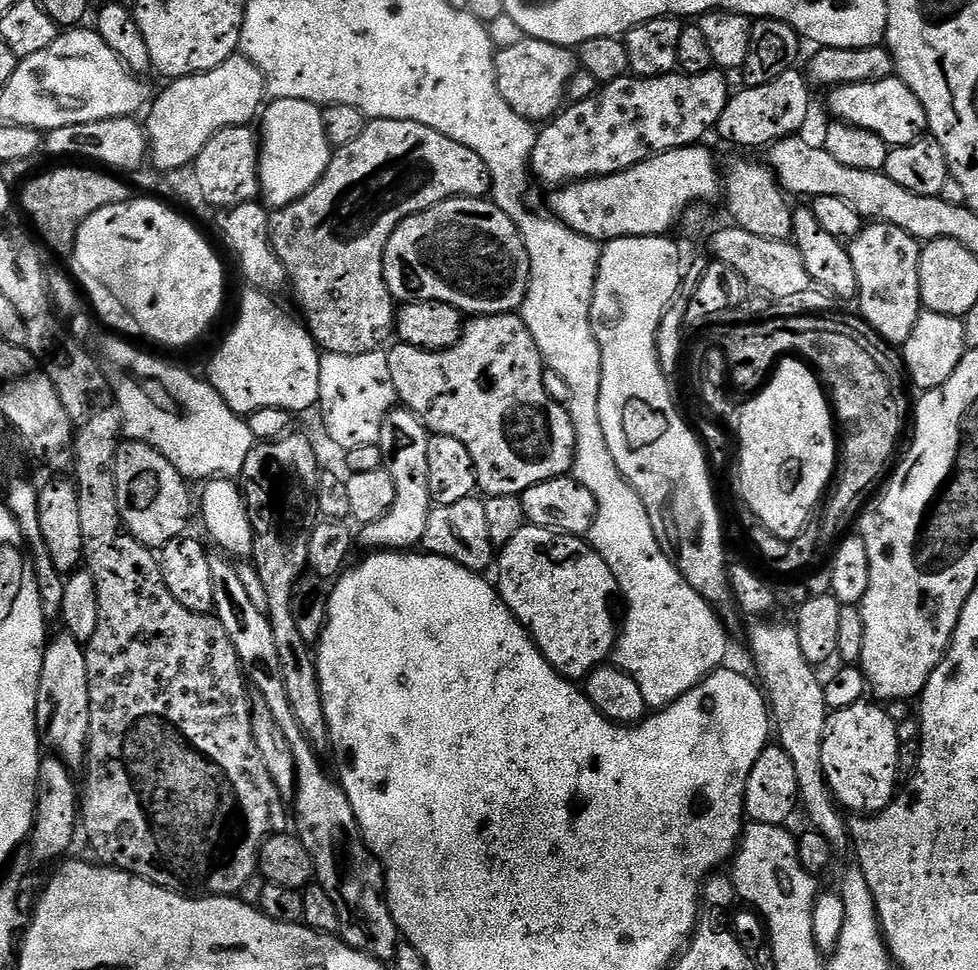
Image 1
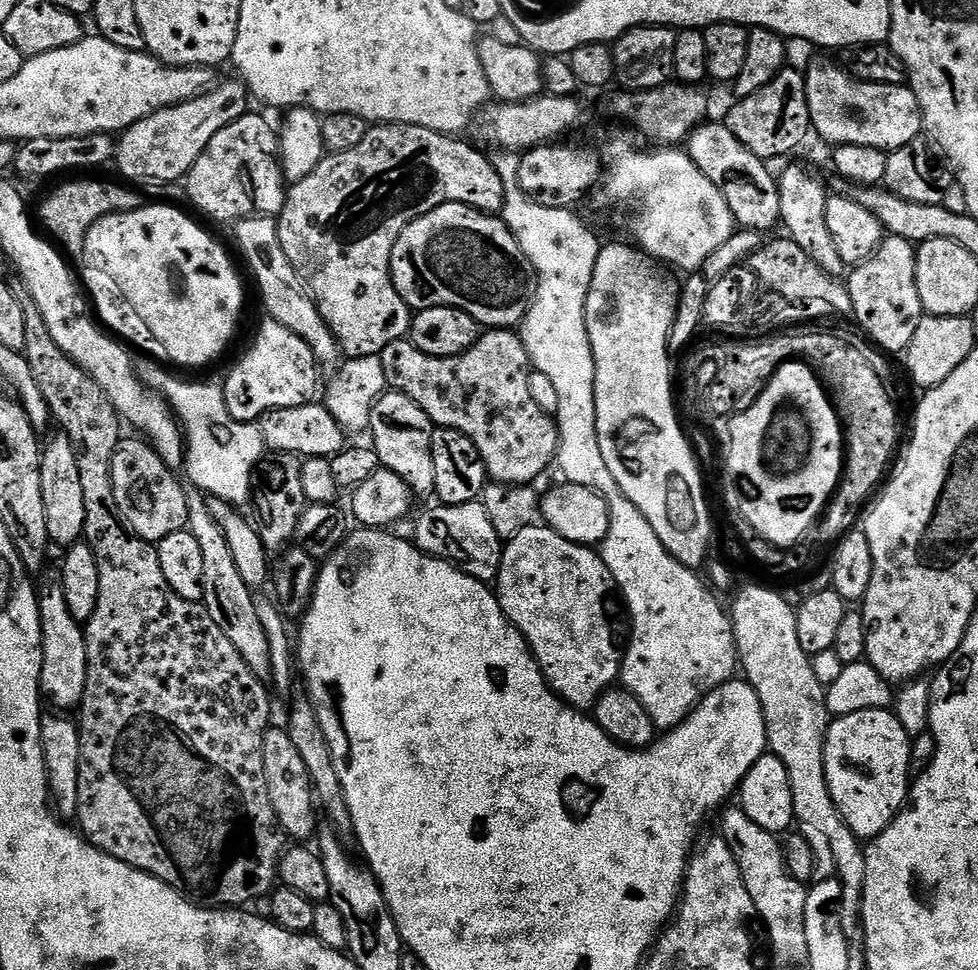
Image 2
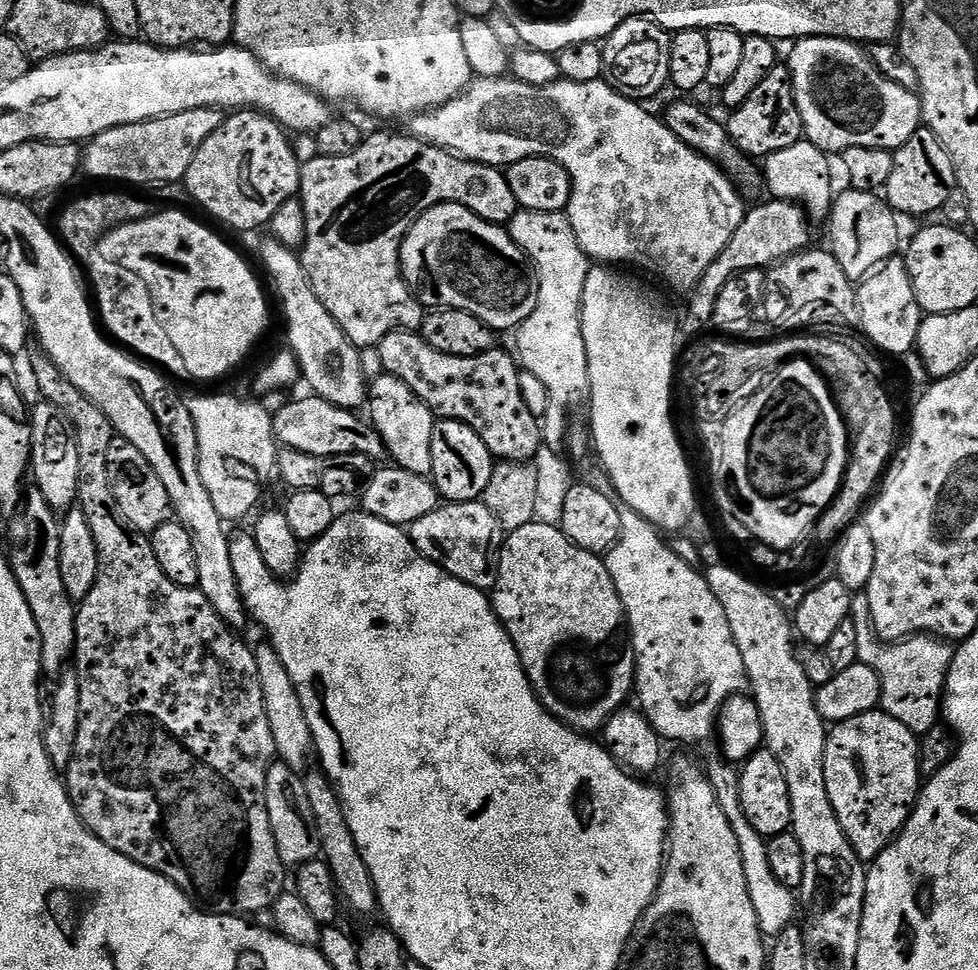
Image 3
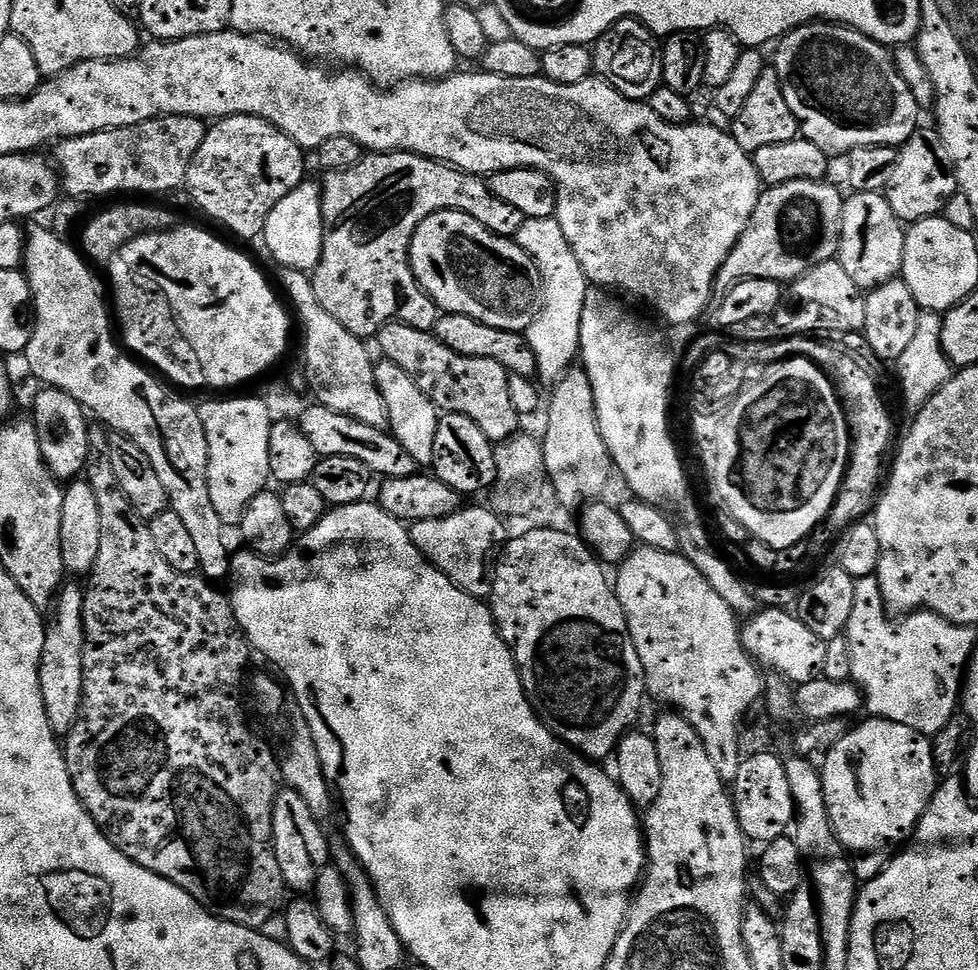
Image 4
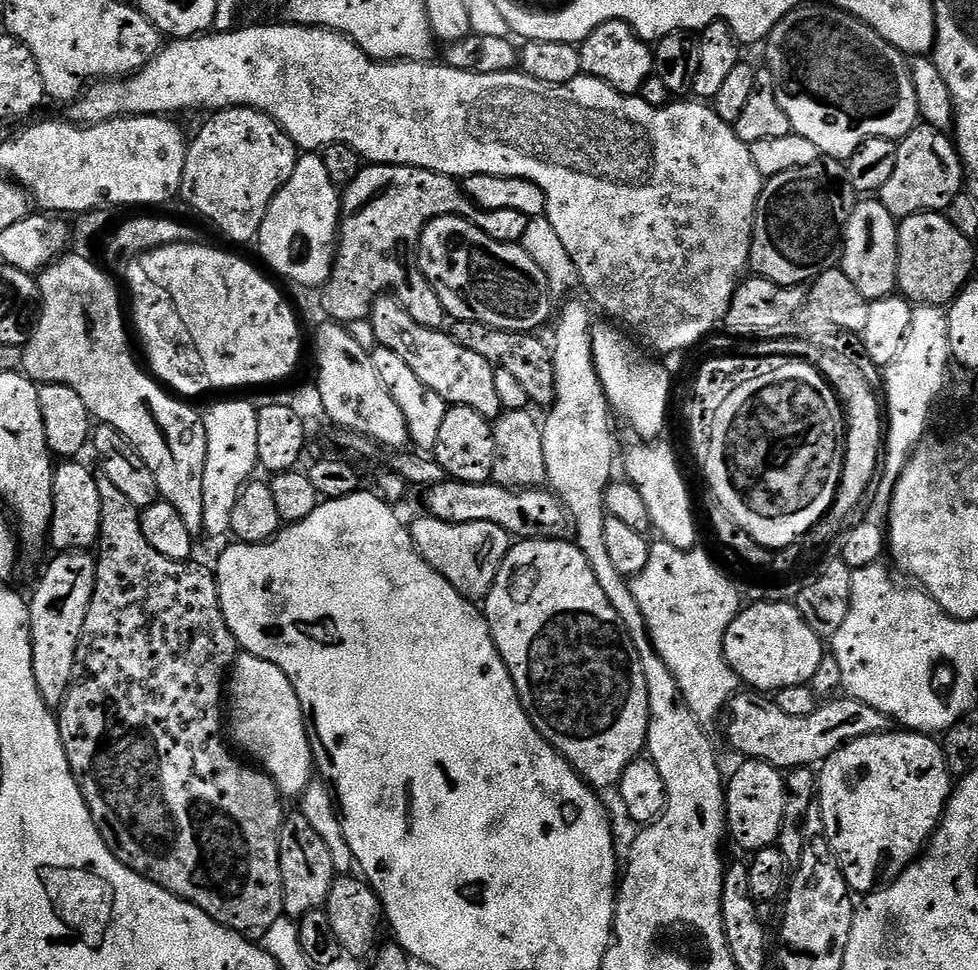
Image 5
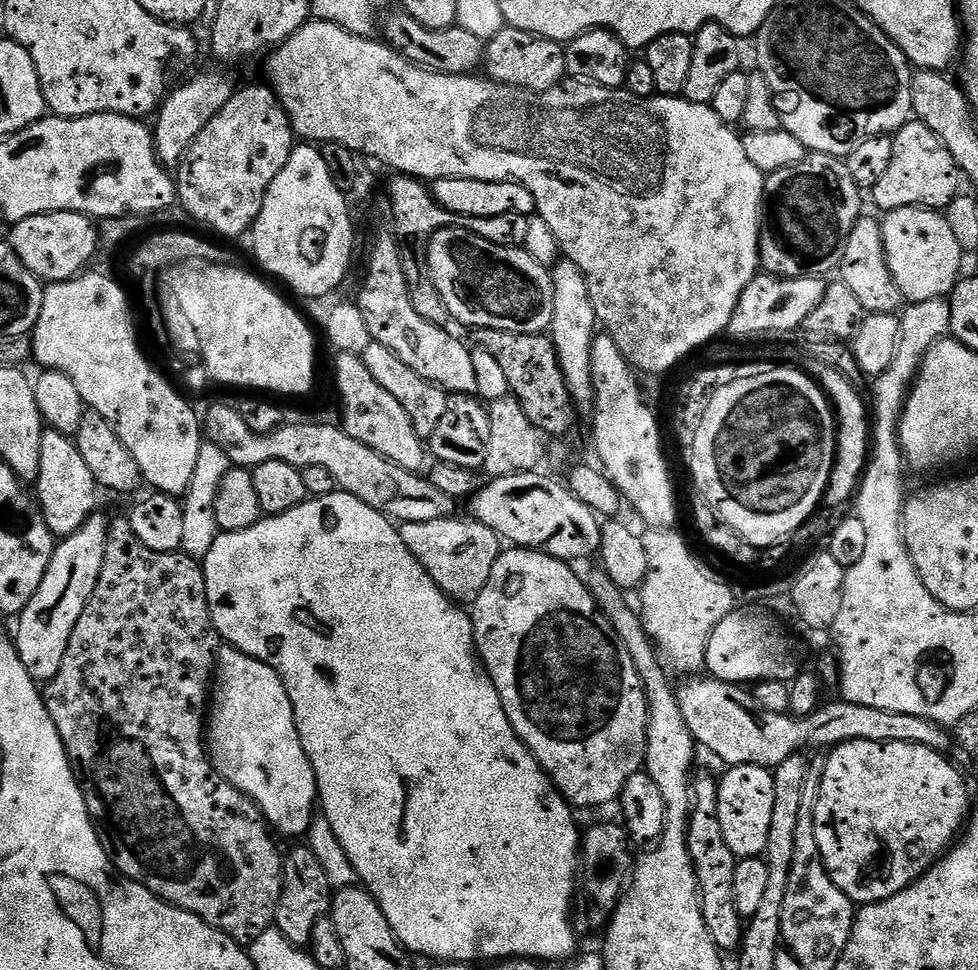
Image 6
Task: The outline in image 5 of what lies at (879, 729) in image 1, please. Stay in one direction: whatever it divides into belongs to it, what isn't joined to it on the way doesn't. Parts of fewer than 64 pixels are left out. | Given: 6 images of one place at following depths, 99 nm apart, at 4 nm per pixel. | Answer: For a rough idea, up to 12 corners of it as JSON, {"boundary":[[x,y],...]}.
{"boundary":[[911,730],[819,769],[824,836],[853,893],[893,884],[944,819],[943,747]]}

